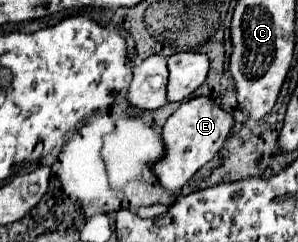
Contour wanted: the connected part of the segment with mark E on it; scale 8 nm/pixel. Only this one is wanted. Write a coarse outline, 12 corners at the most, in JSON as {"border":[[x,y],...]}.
{"border":[[212,98],[164,124],[162,188],[180,190],[220,152],[234,116]]}

